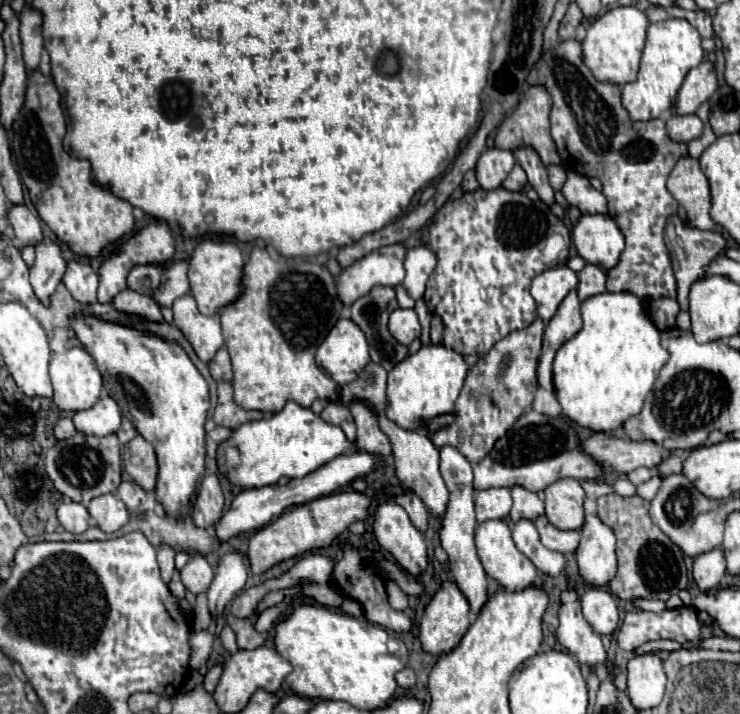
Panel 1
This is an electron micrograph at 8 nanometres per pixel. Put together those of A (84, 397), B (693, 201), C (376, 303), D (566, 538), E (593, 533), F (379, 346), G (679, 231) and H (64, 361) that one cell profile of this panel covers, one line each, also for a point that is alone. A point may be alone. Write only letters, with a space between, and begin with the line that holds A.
A H
B
C F
D
E
G

